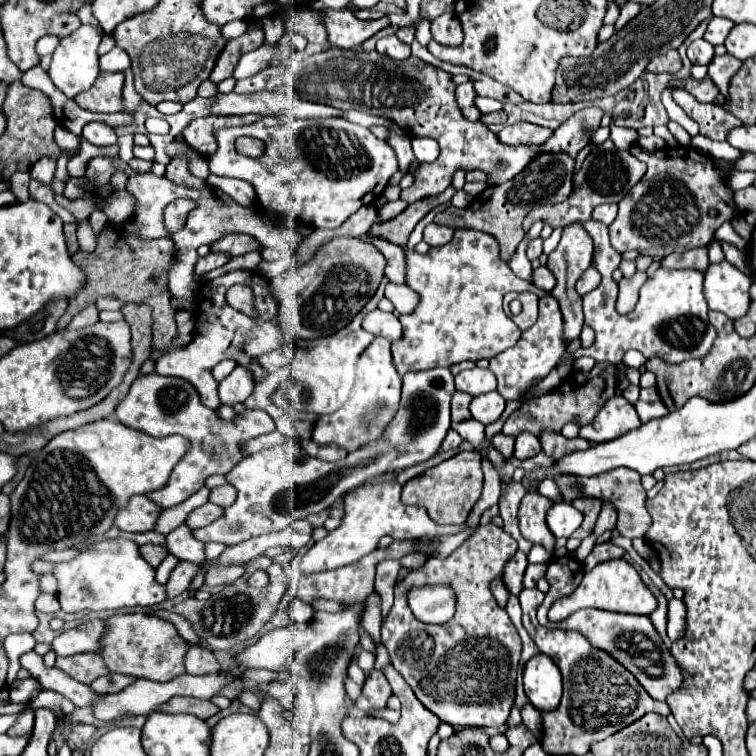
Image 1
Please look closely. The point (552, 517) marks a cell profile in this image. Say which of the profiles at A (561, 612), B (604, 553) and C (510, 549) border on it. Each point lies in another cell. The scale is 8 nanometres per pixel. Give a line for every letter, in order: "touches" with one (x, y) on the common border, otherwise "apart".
A: apart
B: apart
C: apart

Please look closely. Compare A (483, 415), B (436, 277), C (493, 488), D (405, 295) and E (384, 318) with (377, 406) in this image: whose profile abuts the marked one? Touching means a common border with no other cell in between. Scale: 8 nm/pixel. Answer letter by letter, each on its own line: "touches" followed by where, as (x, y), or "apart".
A: apart
B: touches (393, 361)
C: apart
D: apart
E: touches (384, 337)

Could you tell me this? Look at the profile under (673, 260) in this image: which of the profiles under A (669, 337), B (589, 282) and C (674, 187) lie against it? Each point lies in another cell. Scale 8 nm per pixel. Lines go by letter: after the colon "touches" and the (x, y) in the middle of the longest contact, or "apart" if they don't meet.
A: touches (683, 268)
B: apart
C: touches (684, 251)

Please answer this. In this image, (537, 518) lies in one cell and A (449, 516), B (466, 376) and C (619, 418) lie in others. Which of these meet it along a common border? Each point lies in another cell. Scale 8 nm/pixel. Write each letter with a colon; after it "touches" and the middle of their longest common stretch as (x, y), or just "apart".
A: apart
B: apart
C: apart

